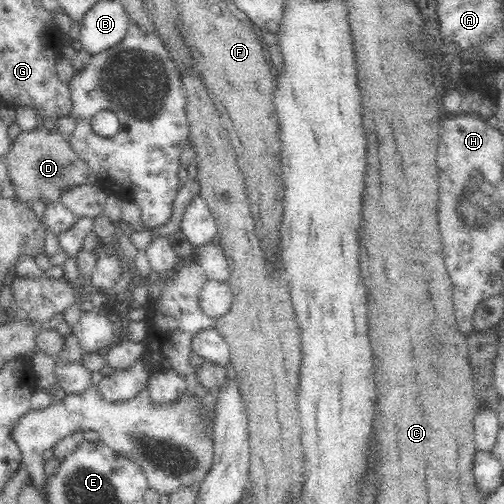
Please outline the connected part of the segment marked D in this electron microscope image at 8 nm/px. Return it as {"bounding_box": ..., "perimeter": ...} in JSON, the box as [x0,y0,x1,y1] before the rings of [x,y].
{"bounding_box":[3,124,98,203],"perimeter":[[[51,124],[21,132],[11,143],[10,152],[3,157],[3,161],[15,188],[15,196],[24,202],[33,202],[36,198],[46,203],[58,202],[65,189],[98,182],[88,163],[81,160],[70,147],[68,139]]]}

